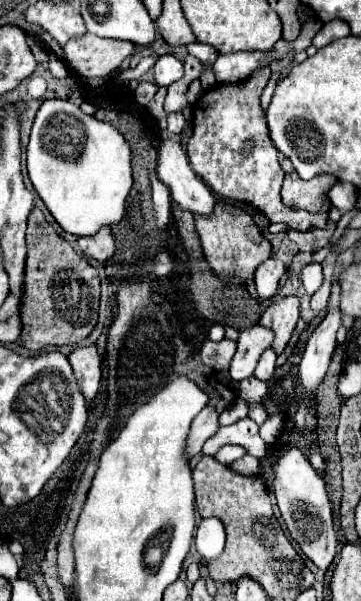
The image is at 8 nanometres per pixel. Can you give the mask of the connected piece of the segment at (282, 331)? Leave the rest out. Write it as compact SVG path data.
M286 295L286 297L276 297L268 309L264 311L264 315L260 317L260 325L274 329L276 337L274 337L274 351L282 353L294 327L298 321L300 313L300 299L298 295Z

